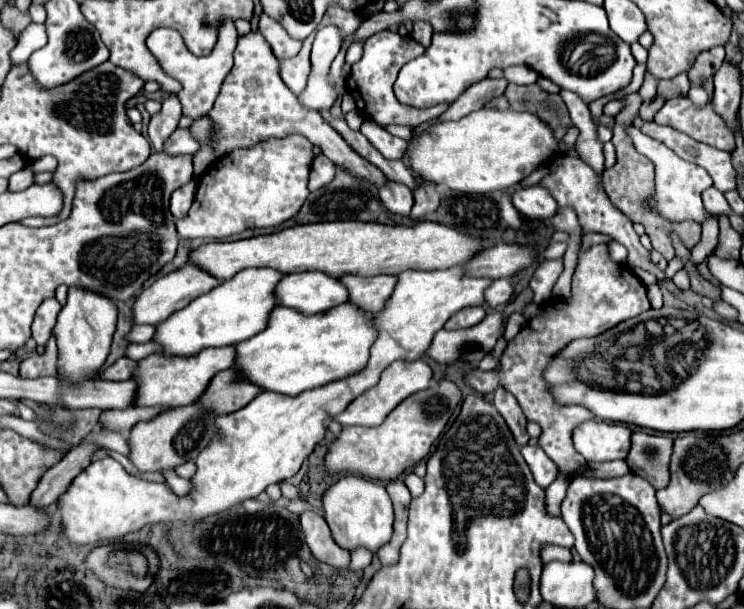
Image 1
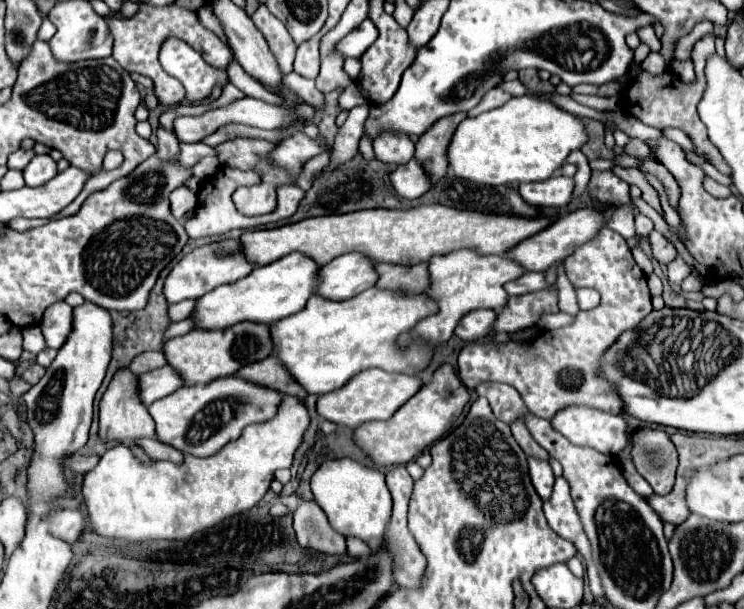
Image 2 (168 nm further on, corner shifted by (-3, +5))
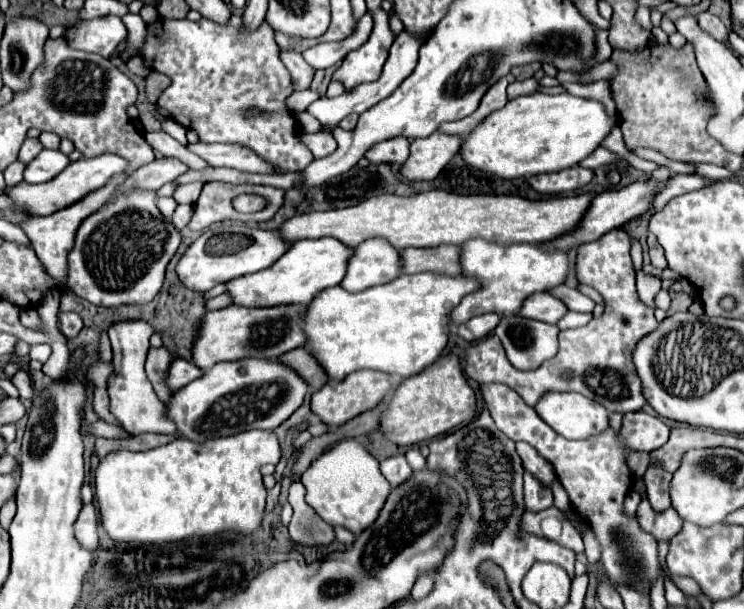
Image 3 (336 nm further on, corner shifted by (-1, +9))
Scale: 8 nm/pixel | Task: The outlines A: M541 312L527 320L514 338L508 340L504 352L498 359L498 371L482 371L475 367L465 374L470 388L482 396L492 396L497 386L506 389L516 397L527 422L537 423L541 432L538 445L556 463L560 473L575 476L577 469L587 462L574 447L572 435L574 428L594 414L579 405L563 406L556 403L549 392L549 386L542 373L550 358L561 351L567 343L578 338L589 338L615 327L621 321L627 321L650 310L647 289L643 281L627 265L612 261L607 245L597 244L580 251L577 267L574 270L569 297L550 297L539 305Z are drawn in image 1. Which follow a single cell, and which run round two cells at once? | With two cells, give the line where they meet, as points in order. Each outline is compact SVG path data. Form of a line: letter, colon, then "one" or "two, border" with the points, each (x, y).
A: one

